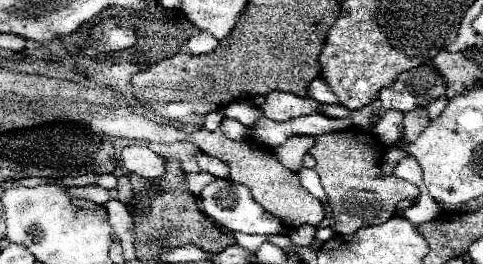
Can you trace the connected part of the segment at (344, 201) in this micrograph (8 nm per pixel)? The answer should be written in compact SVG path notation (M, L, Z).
M345 129L315 135L315 145L309 149L309 153L317 161L315 171L321 177L321 185L329 197L331 217L335 219L333 229L341 235L351 235L361 227L389 221L395 215L399 201L417 199L421 193L417 185L381 173L383 147L371 133Z

